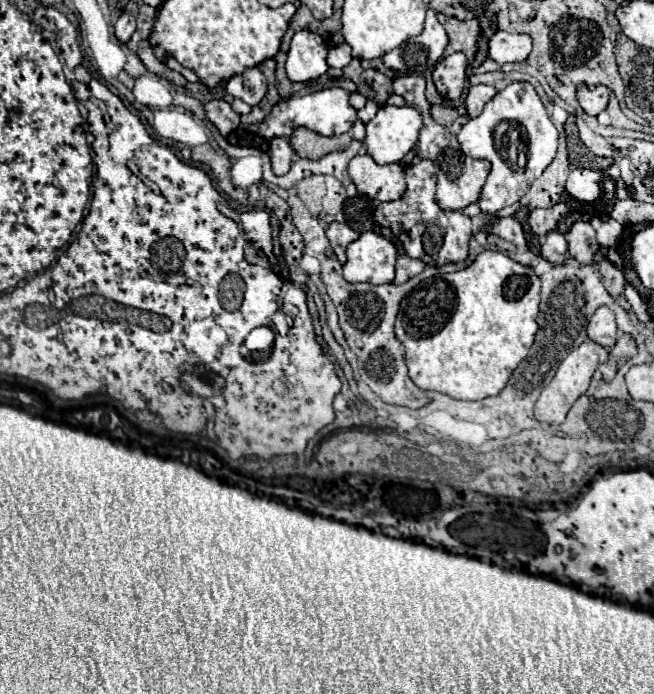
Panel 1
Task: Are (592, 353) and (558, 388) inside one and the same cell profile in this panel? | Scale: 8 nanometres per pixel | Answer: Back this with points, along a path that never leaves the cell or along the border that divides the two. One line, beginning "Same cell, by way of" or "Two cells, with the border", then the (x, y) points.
Same cell, by way of (567, 382)

